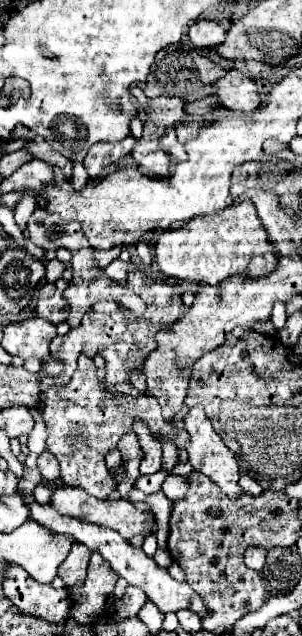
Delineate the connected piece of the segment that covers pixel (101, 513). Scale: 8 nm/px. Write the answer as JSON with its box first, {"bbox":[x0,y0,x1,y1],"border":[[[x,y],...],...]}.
{"bbox":[50,484,154,540],"border":[[[64,484],[52,492],[50,504],[52,504],[60,514],[66,514],[66,516],[72,516],[72,518],[80,518],[80,520],[98,524],[98,526],[102,526],[102,528],[116,530],[116,532],[118,532],[122,538],[126,538],[126,540],[132,538],[132,536],[136,536],[136,534],[146,534],[146,528],[150,528],[150,526],[154,524],[150,514],[136,510],[134,504],[128,502],[128,500],[98,500],[98,498],[86,494],[82,488],[64,486]]]}

